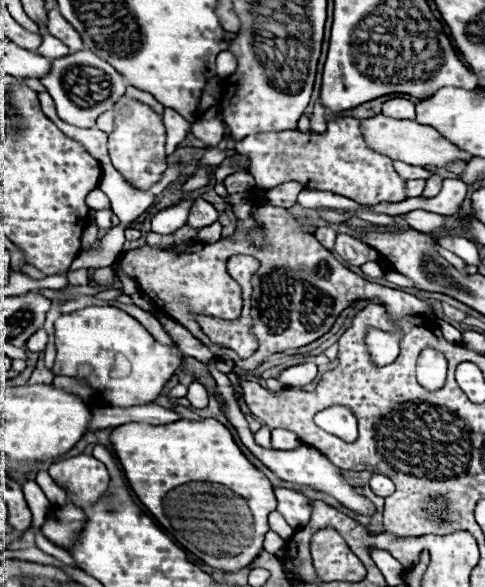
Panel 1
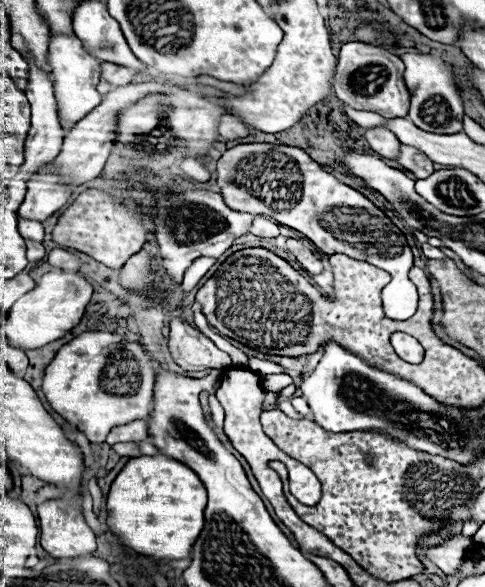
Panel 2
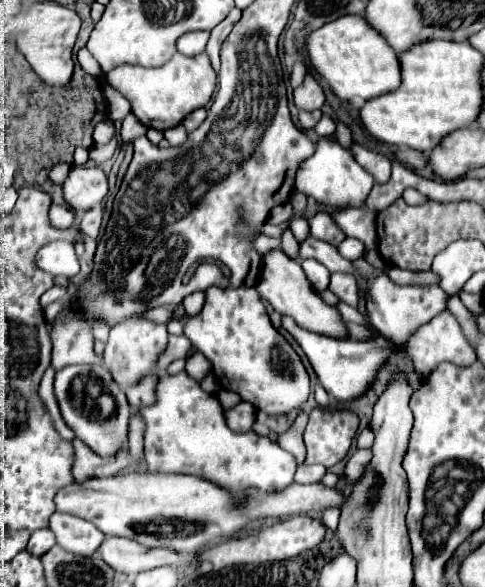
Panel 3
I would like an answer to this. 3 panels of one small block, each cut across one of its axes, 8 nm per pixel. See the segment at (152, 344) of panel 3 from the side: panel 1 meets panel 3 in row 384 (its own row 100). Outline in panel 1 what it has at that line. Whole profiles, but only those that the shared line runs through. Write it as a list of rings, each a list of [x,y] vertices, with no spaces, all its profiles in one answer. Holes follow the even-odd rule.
[[[120,98],[114,106],[114,112],[116,112],[116,126],[114,132],[108,136],[108,150],[112,164],[130,186],[134,186],[136,190],[150,190],[156,182],[160,182],[168,166],[164,152],[166,130],[162,126],[162,116],[154,114],[146,104],[128,98]]]

